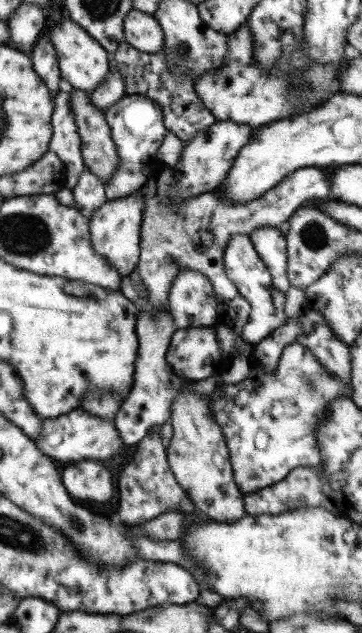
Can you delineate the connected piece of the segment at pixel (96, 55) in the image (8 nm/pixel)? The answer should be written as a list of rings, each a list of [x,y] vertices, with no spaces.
[[[64,19],[53,27],[47,27],[45,33],[49,35],[51,44],[55,49],[60,78],[67,87],[88,93],[107,76],[108,70],[110,70],[108,52],[78,24],[72,20]]]

